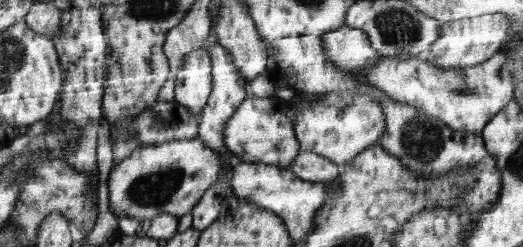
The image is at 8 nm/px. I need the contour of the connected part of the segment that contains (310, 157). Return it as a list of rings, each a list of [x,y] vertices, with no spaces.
[[[301,150],[293,159],[293,165],[289,167],[289,170],[302,180],[312,181],[312,183],[328,183],[338,178],[341,172],[339,166],[313,151]]]

